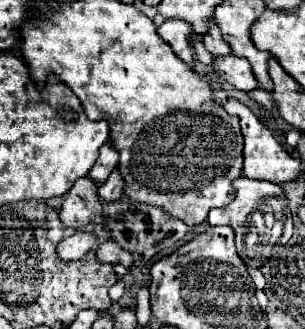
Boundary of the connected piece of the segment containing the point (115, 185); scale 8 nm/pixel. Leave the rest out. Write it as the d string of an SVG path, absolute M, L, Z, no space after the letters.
M114 169L112 173L110 173L110 177L100 185L100 195L102 195L102 199L106 199L106 201L114 201L114 199L118 199L122 193L124 193L124 181L122 181L122 175L120 175L120 171L118 169Z

